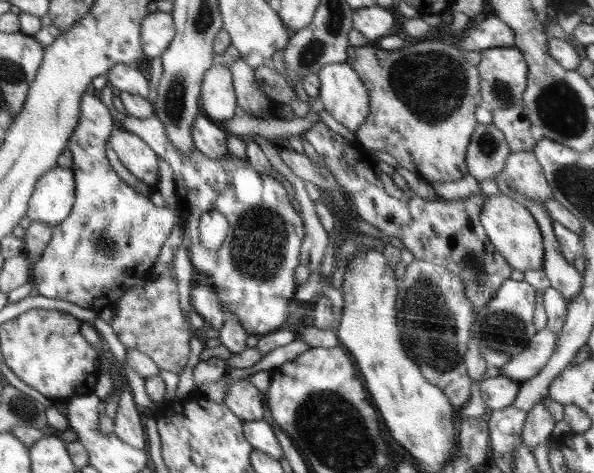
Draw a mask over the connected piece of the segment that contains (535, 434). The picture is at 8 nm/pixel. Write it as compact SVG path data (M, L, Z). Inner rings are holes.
M545 396L545 399L537 402L537 405L529 412L530 417L525 421L523 426L521 434L522 441L532 451L538 444L545 443L549 440L549 437L552 436L551 433L554 425L556 424L554 417L550 415L544 405L548 397Z

